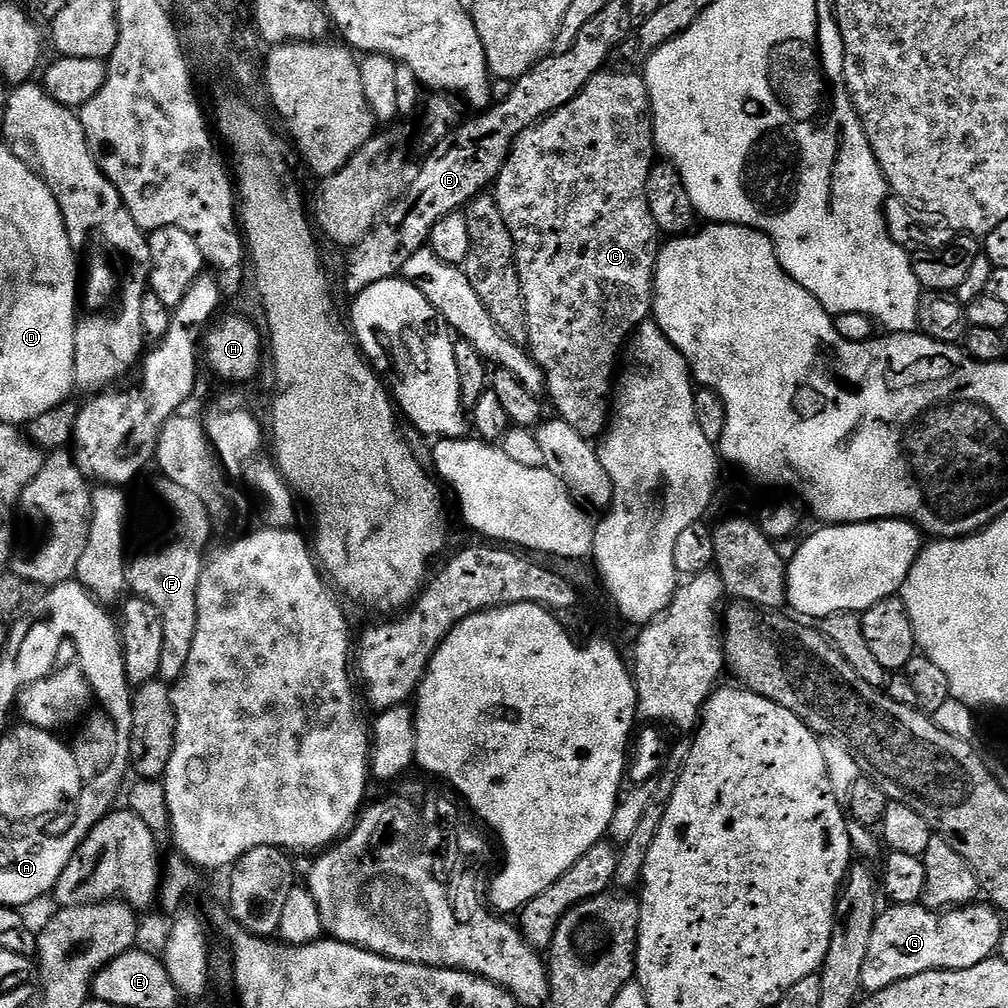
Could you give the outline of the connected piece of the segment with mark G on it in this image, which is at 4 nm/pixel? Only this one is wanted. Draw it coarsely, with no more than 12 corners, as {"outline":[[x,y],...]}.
{"outline":[[991,903],[892,904],[862,966],[871,994],[914,974],[993,959]]}

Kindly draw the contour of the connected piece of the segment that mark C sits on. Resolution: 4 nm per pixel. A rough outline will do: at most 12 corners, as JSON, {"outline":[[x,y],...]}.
{"outline":[[601,70],[494,185],[555,415],[603,437],[654,312],[643,75]]}

